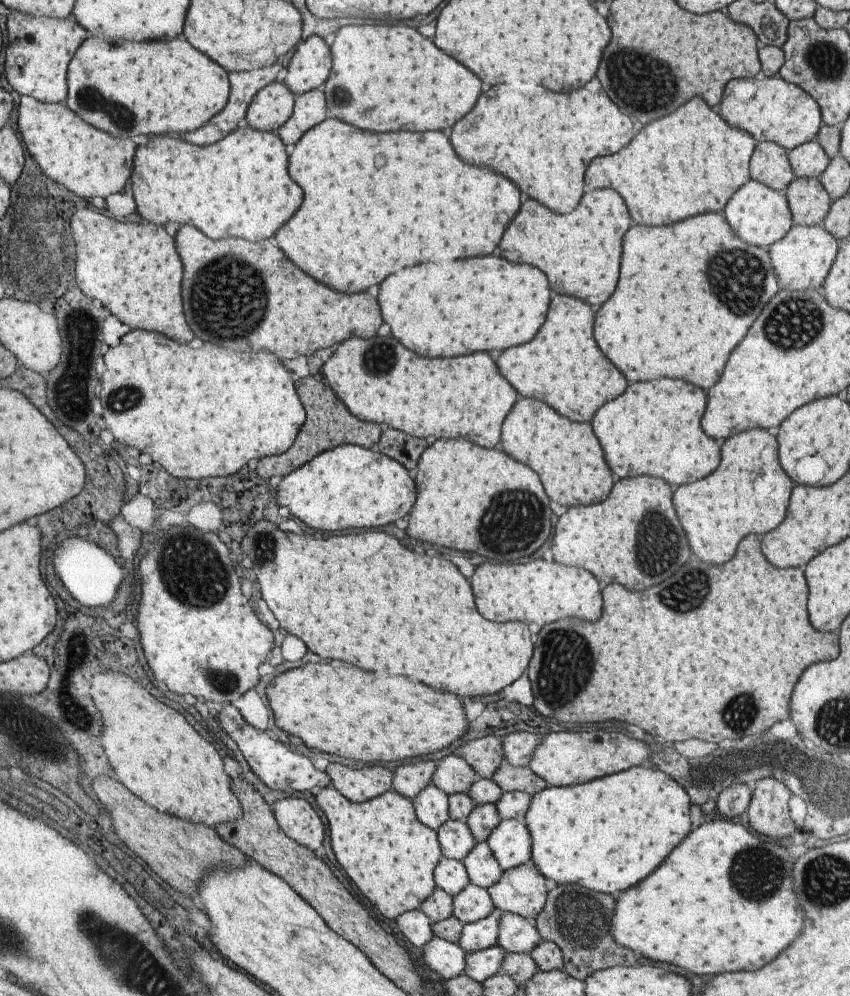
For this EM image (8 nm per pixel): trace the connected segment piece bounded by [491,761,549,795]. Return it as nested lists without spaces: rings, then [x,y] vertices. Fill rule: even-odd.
[[[506,761],[492,774],[491,779],[500,786],[503,793],[522,791],[533,795],[549,786],[540,776],[536,776],[530,768],[512,766]]]

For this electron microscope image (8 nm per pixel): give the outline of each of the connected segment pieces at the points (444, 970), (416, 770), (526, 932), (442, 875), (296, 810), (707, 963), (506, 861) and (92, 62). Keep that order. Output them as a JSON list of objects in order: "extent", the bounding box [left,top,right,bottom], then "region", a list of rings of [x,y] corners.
[{"extent":[423,937,467,980],"region":[[[433,937],[423,946],[424,962],[445,980],[464,972],[467,952],[458,943]]]},{"extent":[392,760,437,801],"region":[[[433,760],[402,764],[395,769],[395,778],[392,780],[393,790],[413,801],[414,796],[420,794],[431,783],[436,766],[437,763]]]},{"extent":[496,913,542,953],"region":[[[503,913],[500,918],[499,940],[496,942],[508,953],[528,953],[540,944],[542,936],[535,921],[512,913]]]},{"extent":[435,857,471,896],"region":[[[443,857],[435,868],[435,883],[446,894],[456,896],[471,883],[471,880],[463,861]]]},{"extent":[275,797,324,851],"region":[[[304,797],[282,798],[275,804],[276,820],[292,840],[313,851],[324,842],[324,824]]]},{"extent":[612,820,804,977],"region":[[[714,820],[703,823],[696,830],[692,830],[687,838],[676,847],[676,852],[668,855],[668,864],[664,864],[664,868],[660,868],[658,872],[652,872],[652,876],[648,880],[644,880],[644,884],[638,884],[636,888],[628,888],[628,892],[624,891],[616,896],[616,908],[614,910],[614,918],[612,918],[612,938],[616,944],[640,952],[642,956],[650,958],[655,962],[665,962],[666,964],[676,964],[678,968],[686,970],[686,972],[694,972],[701,977],[704,974],[724,974],[724,972],[738,972],[738,970],[760,970],[764,964],[772,962],[782,950],[786,950],[802,932],[804,928],[804,910],[794,894],[792,888],[792,856],[786,846],[773,838],[762,836],[750,832],[748,828],[744,828],[742,824],[733,824],[731,820]]]},{"extent":[486,818,531,871],"region":[[[522,818],[501,820],[490,832],[486,844],[504,871],[526,864],[531,859],[531,832]]]},{"extent":[65,36,231,139],"region":[[[90,36],[76,49],[75,56],[71,60],[67,71],[67,81],[68,96],[65,103],[68,105],[68,108],[72,109],[72,112],[78,114],[88,124],[95,126],[102,132],[107,132],[110,136],[127,139],[133,139],[135,136],[140,135],[167,134],[180,136],[182,133],[194,132],[198,128],[202,128],[204,124],[208,124],[210,120],[214,119],[227,106],[227,100],[231,94],[230,74],[227,72],[227,69],[223,65],[213,61],[207,53],[200,52],[195,45],[188,44],[184,36],[176,37],[174,40],[144,42],[119,41],[111,38]]]}]

